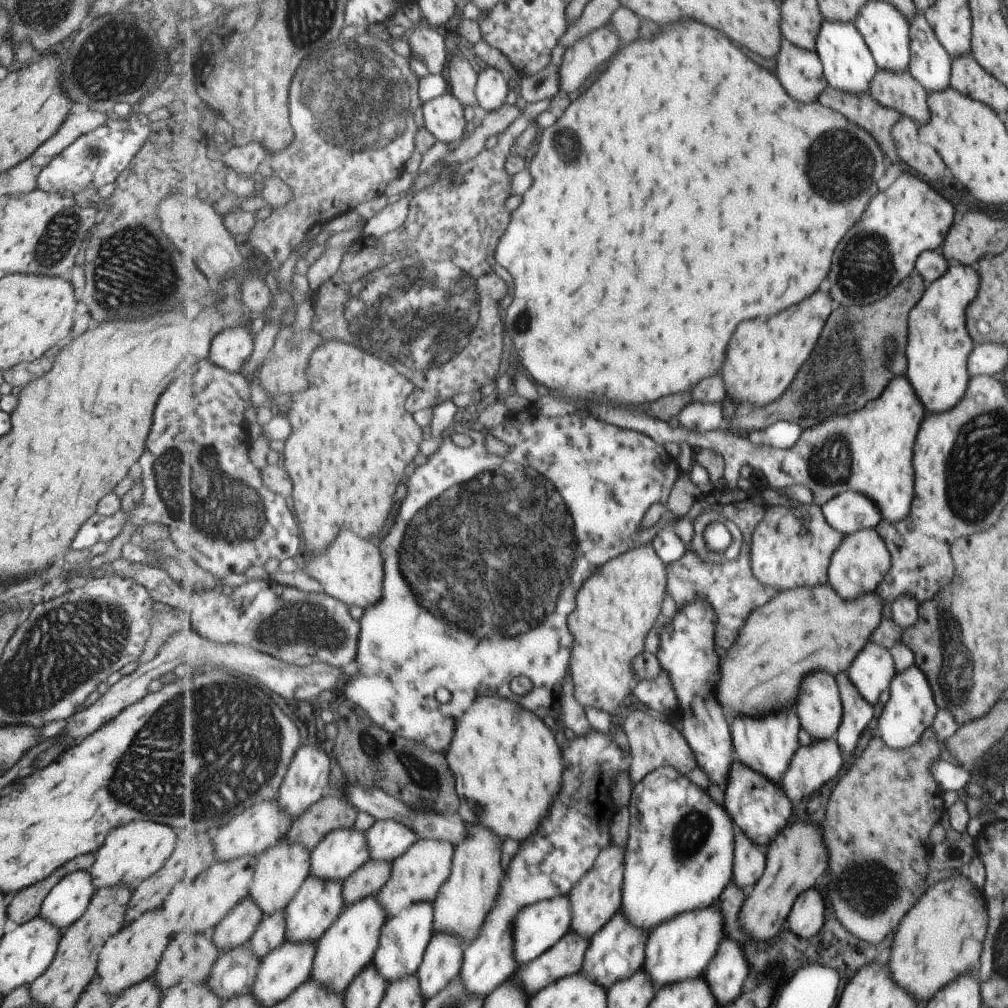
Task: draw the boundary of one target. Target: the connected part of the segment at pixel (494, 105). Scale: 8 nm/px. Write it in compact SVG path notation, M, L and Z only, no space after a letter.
M487 66L478 76L476 93L480 106L488 112L506 105L509 90L514 86L498 68Z

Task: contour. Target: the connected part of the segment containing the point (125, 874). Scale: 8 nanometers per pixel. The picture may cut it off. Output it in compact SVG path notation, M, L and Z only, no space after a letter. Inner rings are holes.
M133 820L123 826L110 828L87 870L91 875L94 890L115 883L123 883L134 889L137 880L145 880L149 874L157 872L163 866L165 859L173 852L174 844L173 827L163 823Z

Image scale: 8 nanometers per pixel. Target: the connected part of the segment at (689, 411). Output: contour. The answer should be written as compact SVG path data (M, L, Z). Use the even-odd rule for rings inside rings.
M694 401L679 416L680 424L689 430L711 432L726 426L725 406L721 402Z

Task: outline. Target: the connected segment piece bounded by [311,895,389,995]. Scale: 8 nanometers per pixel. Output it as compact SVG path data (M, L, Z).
M377 895L362 898L346 907L334 926L317 942L318 952L311 979L345 994L354 978L374 962L381 943L382 930L388 920L388 912Z

